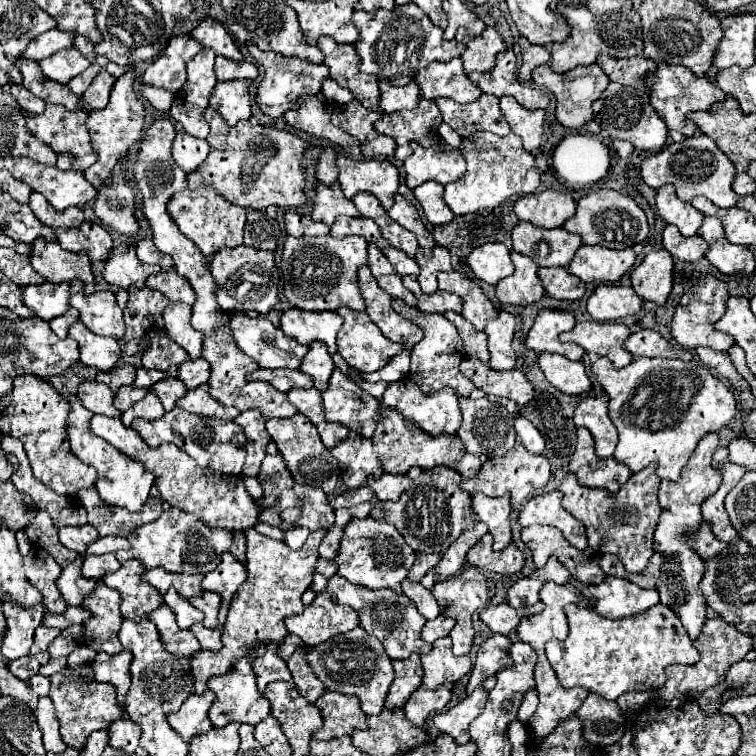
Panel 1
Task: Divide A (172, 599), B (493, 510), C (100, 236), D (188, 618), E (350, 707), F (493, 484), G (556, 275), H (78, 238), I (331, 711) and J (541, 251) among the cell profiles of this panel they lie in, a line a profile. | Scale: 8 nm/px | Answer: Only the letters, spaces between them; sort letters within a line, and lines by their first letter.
A D
B
C H
E I
F
G
J

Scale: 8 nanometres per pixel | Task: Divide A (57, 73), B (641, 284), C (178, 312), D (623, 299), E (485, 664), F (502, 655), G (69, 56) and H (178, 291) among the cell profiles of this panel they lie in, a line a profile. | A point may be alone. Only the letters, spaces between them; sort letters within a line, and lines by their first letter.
A G
B
C
D
E F
H

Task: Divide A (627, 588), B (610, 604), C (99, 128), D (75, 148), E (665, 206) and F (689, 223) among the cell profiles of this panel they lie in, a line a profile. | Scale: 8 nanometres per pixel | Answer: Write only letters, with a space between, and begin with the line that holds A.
A B
C
D
E F

